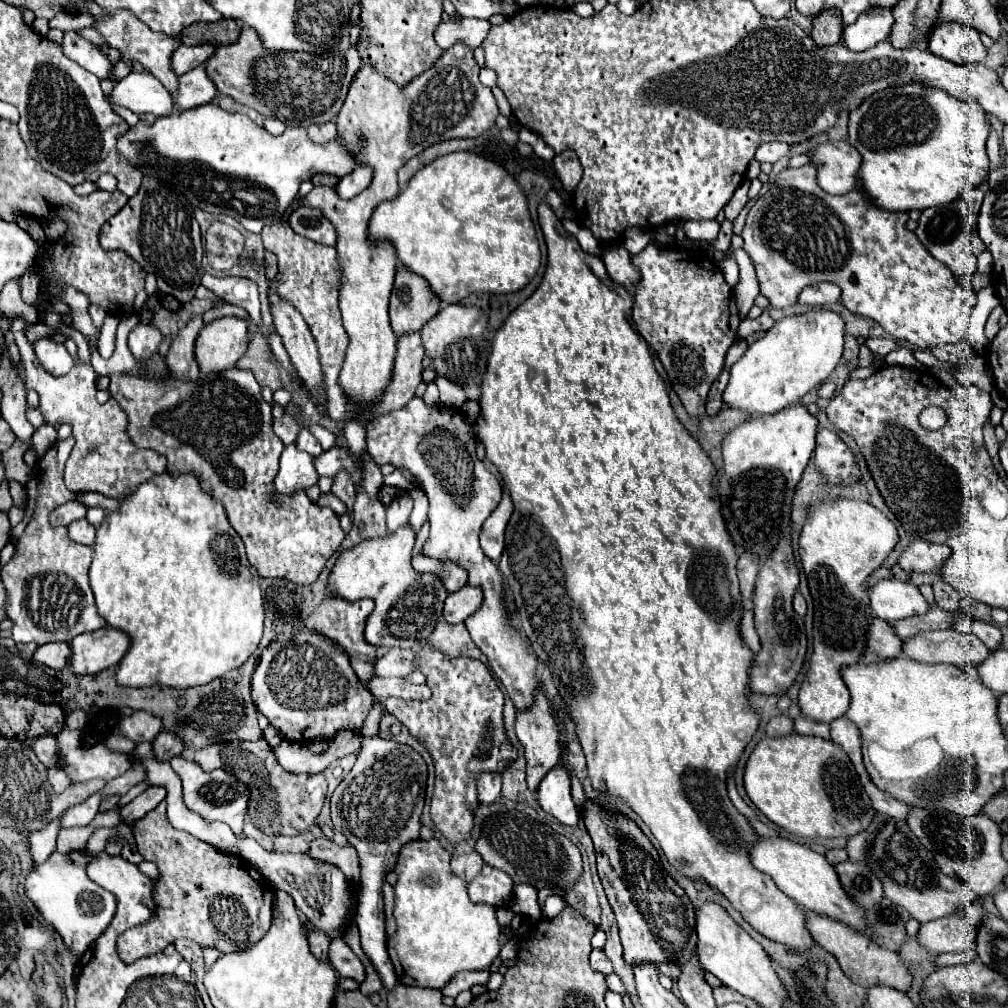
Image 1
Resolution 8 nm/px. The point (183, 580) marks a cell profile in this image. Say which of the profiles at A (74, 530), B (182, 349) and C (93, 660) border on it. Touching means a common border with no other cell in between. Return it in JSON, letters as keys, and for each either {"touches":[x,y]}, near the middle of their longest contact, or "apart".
{"A":{"touches":[95,537]},"B":"apart","C":{"touches":[128,641]}}

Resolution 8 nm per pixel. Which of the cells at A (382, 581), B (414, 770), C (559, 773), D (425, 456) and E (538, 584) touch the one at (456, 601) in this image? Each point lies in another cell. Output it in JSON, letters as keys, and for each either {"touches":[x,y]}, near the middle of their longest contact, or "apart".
{"A":{"touches":[443,605]},"B":"apart","C":"apart","D":{"touches":[482,599]},"E":"apart"}

